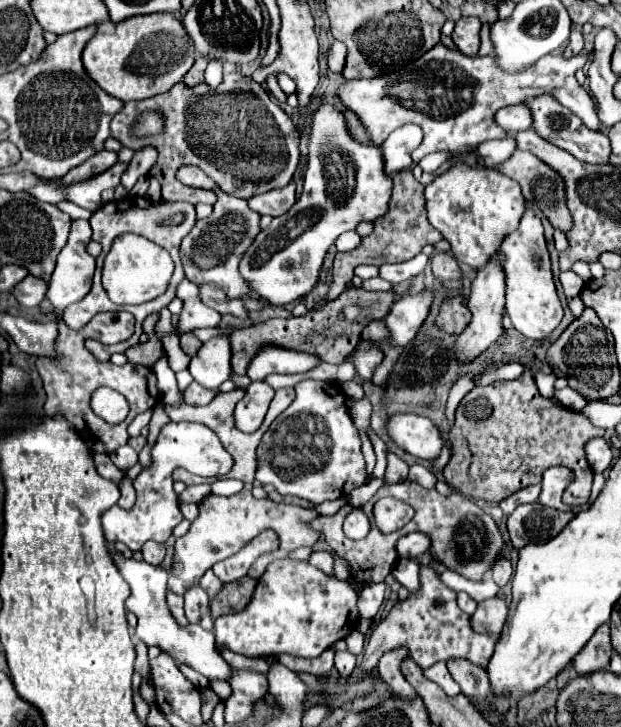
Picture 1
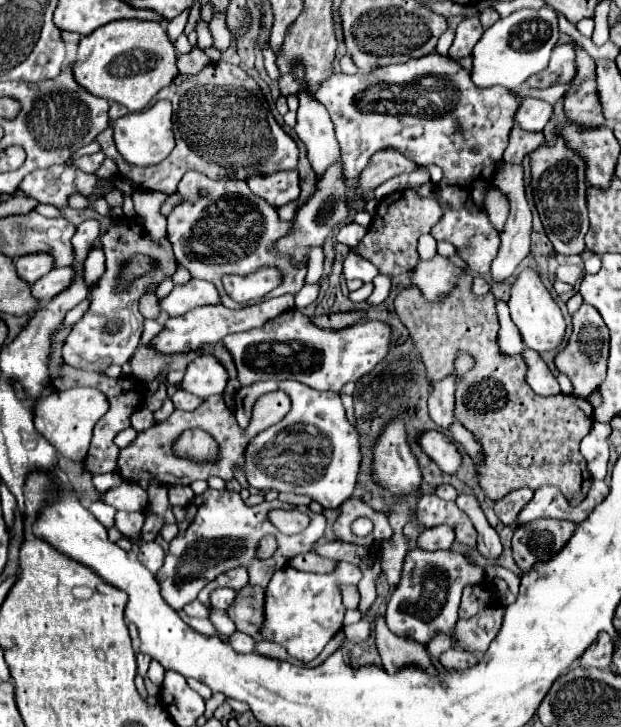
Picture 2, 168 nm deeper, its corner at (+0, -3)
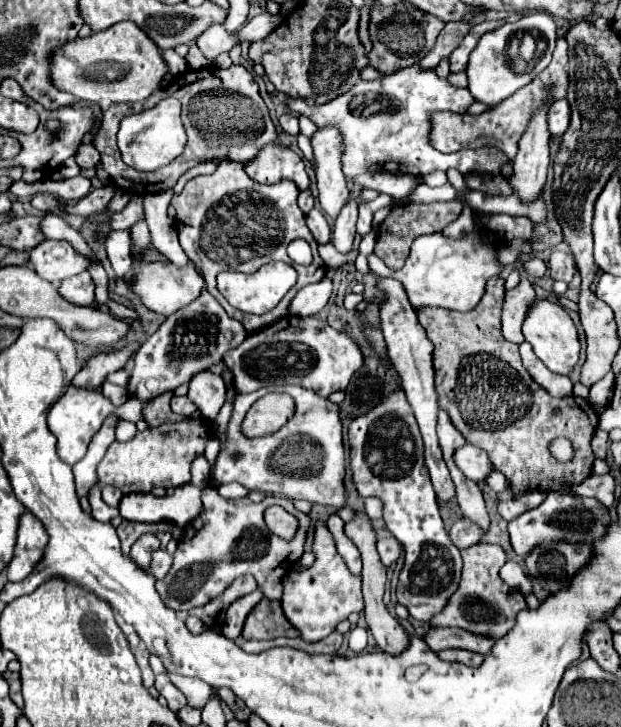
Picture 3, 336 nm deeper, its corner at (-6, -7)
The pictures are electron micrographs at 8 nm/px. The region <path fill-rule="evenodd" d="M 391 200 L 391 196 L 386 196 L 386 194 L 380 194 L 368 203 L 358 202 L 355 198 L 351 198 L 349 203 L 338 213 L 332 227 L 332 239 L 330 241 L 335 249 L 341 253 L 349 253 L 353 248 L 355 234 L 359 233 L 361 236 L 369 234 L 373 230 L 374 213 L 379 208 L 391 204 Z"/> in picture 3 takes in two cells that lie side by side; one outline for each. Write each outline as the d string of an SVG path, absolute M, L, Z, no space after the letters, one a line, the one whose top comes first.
M380 194L373 201L358 202L358 218L356 221L356 233L361 236L369 234L373 230L372 219L374 213L379 210L379 208L384 208L386 205L391 204L391 196L386 196L386 194Z
M351 198L349 203L338 213L338 217L332 227L332 239L330 241L337 251L347 254L352 250L357 218L358 200Z

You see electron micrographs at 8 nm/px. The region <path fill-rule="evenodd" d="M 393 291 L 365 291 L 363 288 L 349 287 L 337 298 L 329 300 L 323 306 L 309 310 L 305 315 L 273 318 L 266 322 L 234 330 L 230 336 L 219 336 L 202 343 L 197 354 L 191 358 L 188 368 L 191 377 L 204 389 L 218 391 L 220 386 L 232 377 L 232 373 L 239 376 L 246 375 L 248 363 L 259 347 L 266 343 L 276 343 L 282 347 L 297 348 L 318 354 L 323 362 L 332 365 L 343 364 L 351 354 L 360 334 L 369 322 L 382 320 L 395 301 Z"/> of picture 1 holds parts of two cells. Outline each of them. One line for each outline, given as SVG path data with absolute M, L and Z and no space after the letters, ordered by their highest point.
M349 287L337 298L329 300L323 306L309 310L305 315L273 318L266 322L234 330L229 336L231 348L232 373L239 376L246 375L248 363L259 347L266 343L276 343L282 347L297 348L299 351L308 351L318 354L323 362L332 365L343 364L351 354L360 334L369 322L382 320L395 301L393 291L365 291L363 288Z
M219 336L202 343L187 370L204 389L218 391L223 382L232 377L229 337Z

